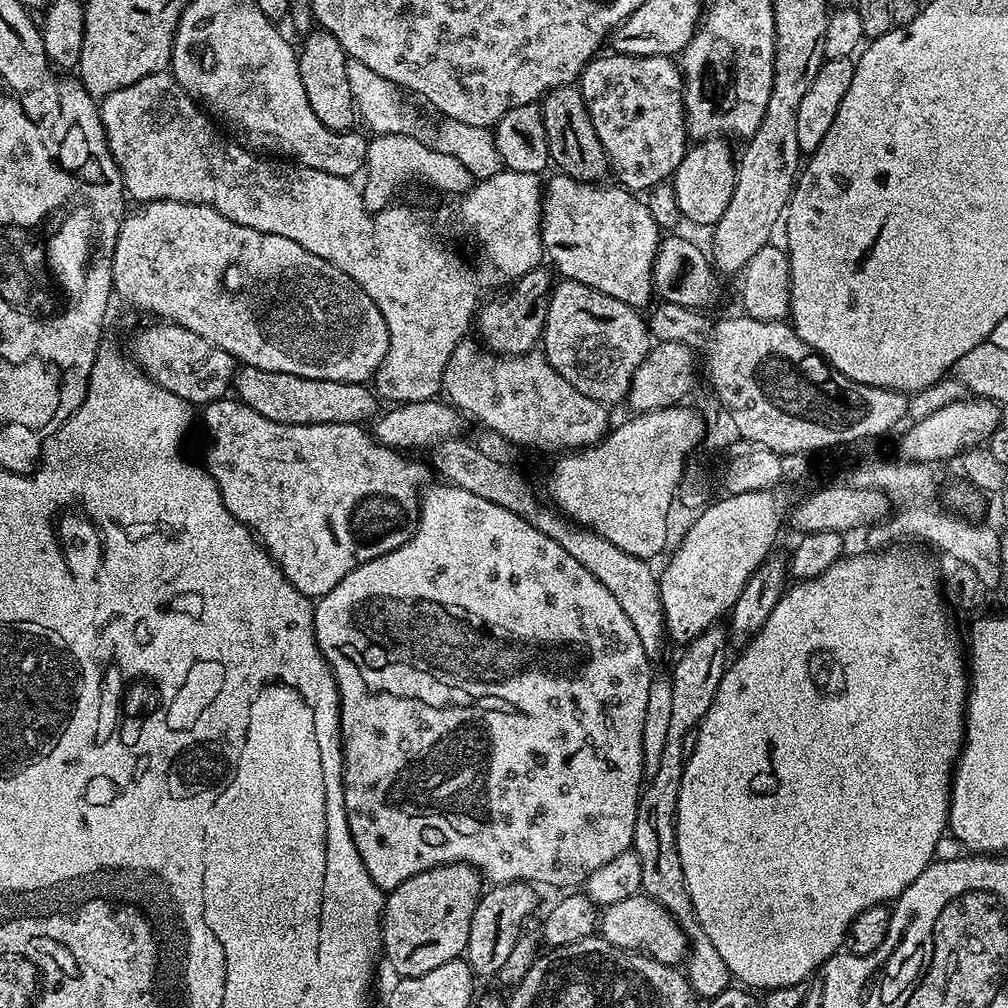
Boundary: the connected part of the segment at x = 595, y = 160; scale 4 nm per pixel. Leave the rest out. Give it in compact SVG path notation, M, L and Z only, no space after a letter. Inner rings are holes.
M564 85L556 87L545 95L540 102L543 114L543 130L547 138L548 157L551 165L561 175L584 183L597 183L609 173L608 156L590 122L589 112L582 100L579 87Z

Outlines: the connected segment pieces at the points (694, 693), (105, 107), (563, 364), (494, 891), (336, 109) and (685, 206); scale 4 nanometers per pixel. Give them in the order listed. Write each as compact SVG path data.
M720 626L707 628L701 636L689 640L681 652L684 653L681 654L676 669L670 673L674 703L670 730L666 734L666 747L662 750L662 766L658 766L656 773L650 777L646 787L641 791L638 814L634 822L632 848L638 854L638 862L642 862L643 895L659 902L688 935L690 951L686 957L686 975L692 989L697 997L711 998L726 991L733 983L734 977L726 962L722 962L718 950L714 950L714 942L706 938L706 930L702 930L702 926L696 921L694 902L690 902L690 890L682 874L682 858L678 858L676 807L684 773L682 740L690 730L699 729L706 710L710 710L710 702L718 690L718 682L724 677L726 661L729 659L728 652L730 653L727 631Z
M171 71L155 72L146 78L142 78L138 82L134 82L130 86L126 86L122 90L114 90L114 94L103 97L103 99L99 101L99 106L102 126L104 127L106 138L108 139L108 149L116 160L117 166L120 167L124 191L131 199L133 196L134 199L140 200L136 202L147 202L149 200L181 200L182 202L190 202L191 204L206 203L206 184L204 184L206 174L204 174L204 170L200 168L200 156L204 154L202 150L208 148L204 140L212 138L212 132L214 130L210 130L210 126L213 124L213 121L210 119L209 113L205 111L201 105L197 104L196 101L189 96L187 90L175 80Z
M561 279L544 309L542 351L545 358L586 398L613 406L627 397L634 374L654 346L645 317L626 302L610 298L577 280Z
M515 880L509 884L498 884L481 895L478 906L474 910L474 918L470 918L470 938L466 949L466 959L477 977L495 977L505 965L506 958L513 950L514 944L525 931L524 923L528 915L536 908L537 889L531 883Z
M313 30L303 37L304 45L299 45L296 61L298 74L302 74L302 86L306 89L306 98L314 109L314 115L322 126L331 132L346 132L357 123L356 103L350 90L350 78L346 78L346 66L350 57L334 38L334 34L323 30Z
M709 138L707 140L693 143L691 147L689 147L688 151L685 152L684 157L682 158L682 162L678 162L676 172L670 178L670 183L672 185L672 189L674 190L674 198L678 202L678 210L680 211L681 217L683 217L685 221L689 220L689 222L692 224L708 224L707 226L714 226L718 222L718 218L722 218L722 213L726 211L726 206L730 206L730 196L734 194L734 186L736 185L737 161L734 159L734 152L732 156L732 148L728 144L731 143L729 143L729 141L724 138Z

